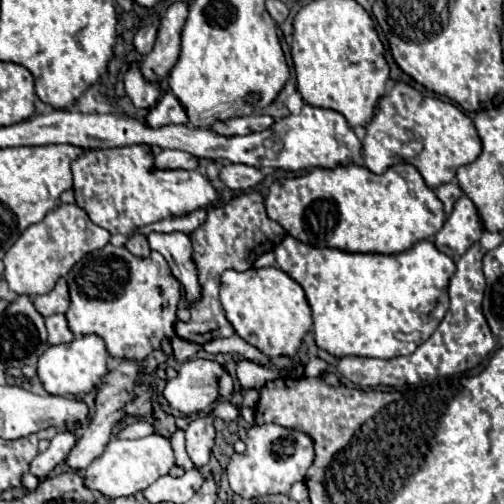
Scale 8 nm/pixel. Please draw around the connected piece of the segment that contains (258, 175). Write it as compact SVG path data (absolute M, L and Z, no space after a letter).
M224 164L220 170L220 180L234 192L244 192L250 188L256 188L266 176L252 166L244 164Z

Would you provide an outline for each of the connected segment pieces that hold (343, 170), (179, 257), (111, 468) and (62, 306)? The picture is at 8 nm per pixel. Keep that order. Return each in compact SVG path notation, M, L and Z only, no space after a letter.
M396 164L384 174L372 174L364 166L340 166L336 170L312 168L304 176L276 180L266 196L268 218L278 222L290 236L302 244L316 248L338 248L344 252L358 254L400 254L410 250L420 240L430 240L446 220L446 214L420 176L420 172L410 164Z
M152 232L148 236L148 244L150 250L156 250L166 258L174 278L184 286L186 300L190 304L196 304L202 298L202 286L198 282L198 268L194 262L194 250L190 238L180 232L174 234Z
M152 434L140 440L112 438L108 446L104 448L102 456L98 456L82 472L82 478L84 478L86 488L98 490L106 498L122 498L122 496L134 496L136 492L146 490L160 476L166 476L172 466L174 466L174 454L170 448L170 440L160 434Z
M60 278L56 282L52 292L34 298L34 306L44 318L48 318L52 314L64 314L68 310L68 304L70 304L70 296L68 296L68 286L66 286L64 278Z

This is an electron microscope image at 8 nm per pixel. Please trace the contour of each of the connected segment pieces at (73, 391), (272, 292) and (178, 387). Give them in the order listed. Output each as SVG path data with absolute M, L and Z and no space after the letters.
M100 336L74 338L68 344L48 346L38 362L38 378L48 394L58 396L84 396L92 392L98 382L108 374L108 352Z
M274 266L264 270L250 268L246 272L226 270L222 274L220 302L234 332L272 360L280 356L296 356L302 338L312 326L312 314L304 290L286 272Z
M186 360L178 376L166 382L164 398L182 414L204 412L218 398L218 374L222 366L214 360Z

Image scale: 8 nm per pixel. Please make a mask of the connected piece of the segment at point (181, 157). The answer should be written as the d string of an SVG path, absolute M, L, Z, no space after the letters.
M162 150L154 158L154 168L158 170L196 170L198 168L198 158L194 158L188 152L182 150Z

